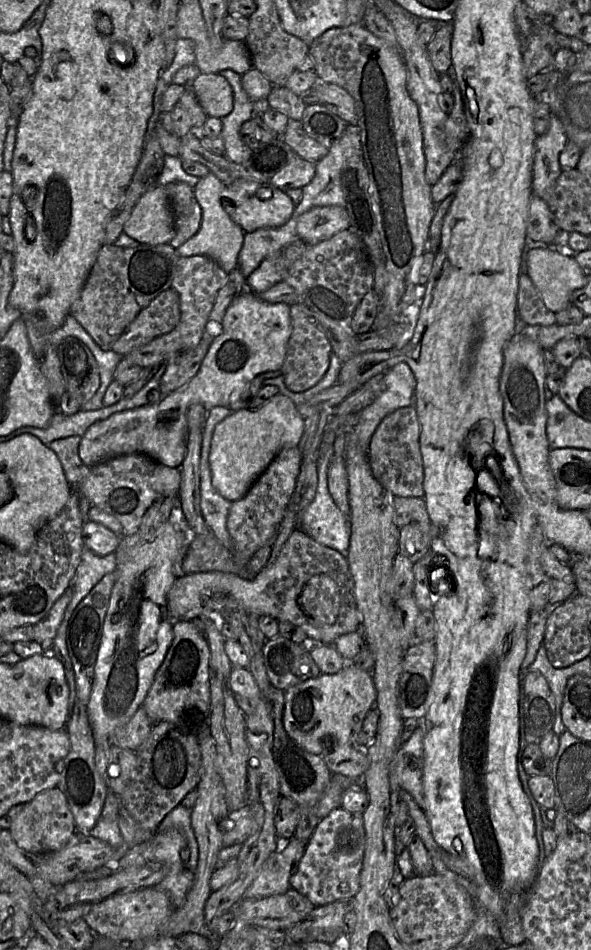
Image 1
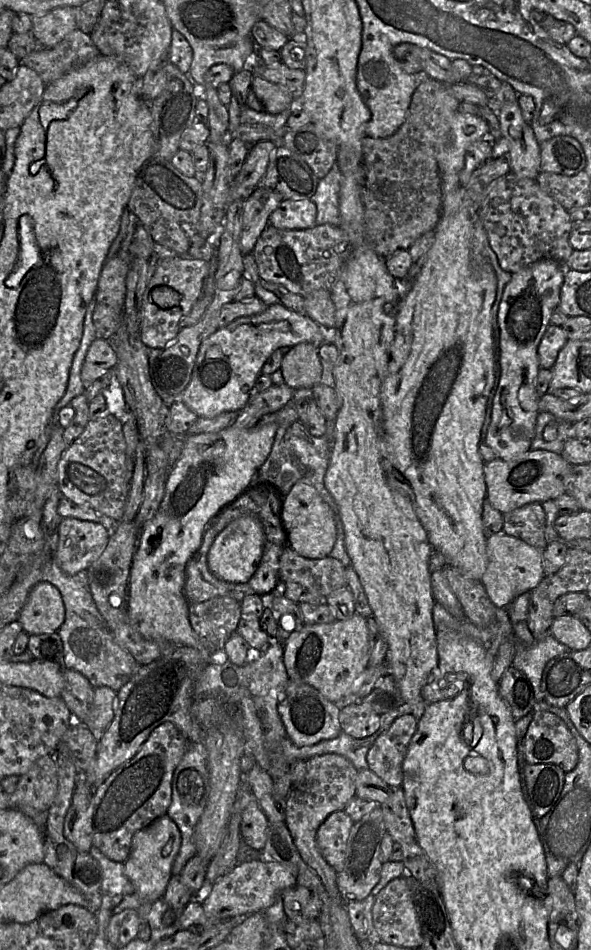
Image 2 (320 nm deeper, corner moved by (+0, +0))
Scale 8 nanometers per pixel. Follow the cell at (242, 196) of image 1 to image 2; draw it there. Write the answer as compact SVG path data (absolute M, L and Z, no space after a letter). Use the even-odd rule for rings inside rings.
M309 199L283 200L271 213L268 224L278 229L301 230L314 227L317 207Z

